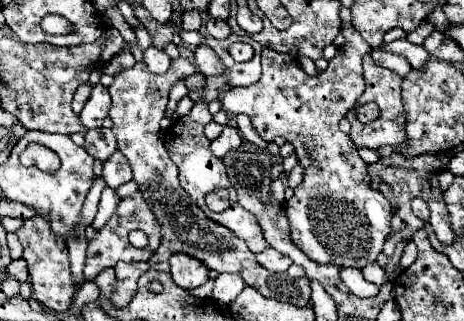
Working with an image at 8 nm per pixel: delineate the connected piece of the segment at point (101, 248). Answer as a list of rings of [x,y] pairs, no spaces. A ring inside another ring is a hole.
[[[134,193],[130,197],[124,197],[118,203],[118,209],[114,211],[114,215],[110,217],[110,221],[96,231],[94,239],[88,241],[88,253],[86,253],[86,267],[84,267],[84,277],[88,281],[94,279],[94,275],[98,275],[98,271],[102,271],[104,267],[114,267],[118,261],[128,261],[128,263],[136,263],[136,261],[148,261],[152,257],[152,253],[158,249],[160,245],[160,225],[156,221],[156,217],[152,215],[152,211],[148,211],[144,199],[140,197],[140,193]],[[132,229],[142,229],[148,235],[148,247],[144,249],[134,249],[128,241],[128,231]]]

